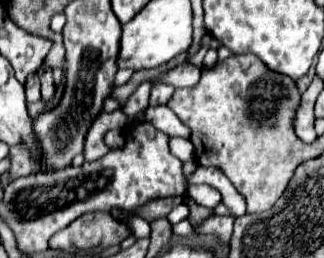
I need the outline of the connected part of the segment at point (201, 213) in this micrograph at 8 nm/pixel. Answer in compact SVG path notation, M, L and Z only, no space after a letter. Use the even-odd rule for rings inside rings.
M187 200L187 204L189 204L189 210L191 210L191 214L189 214L189 222L191 222L191 224L199 224L201 220L205 220L207 216L213 214L213 210L203 208L203 206L195 204L193 200Z

